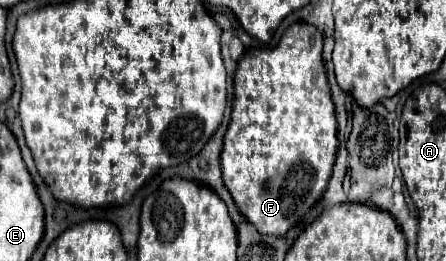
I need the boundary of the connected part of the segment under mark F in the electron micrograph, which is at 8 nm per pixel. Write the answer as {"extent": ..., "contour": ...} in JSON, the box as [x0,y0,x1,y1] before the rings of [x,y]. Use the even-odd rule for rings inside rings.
{"extent":[220,23,338,235],"contour":[[[294,23],[286,29],[280,43],[272,51],[252,49],[248,53],[244,53],[242,59],[238,61],[238,69],[236,69],[236,75],[234,75],[232,119],[230,119],[226,137],[224,137],[224,145],[222,145],[222,153],[220,153],[220,167],[222,167],[224,185],[230,191],[232,199],[236,201],[236,207],[246,217],[246,221],[256,225],[256,229],[260,229],[260,233],[264,233],[264,235],[284,235],[290,227],[294,227],[308,213],[308,209],[322,197],[322,193],[324,193],[324,189],[330,181],[330,175],[332,175],[332,167],[334,167],[334,159],[336,159],[336,151],[338,151],[338,139],[336,139],[334,103],[332,103],[332,97],[330,97],[330,85],[328,85],[328,79],[326,79],[322,49],[324,49],[324,37],[314,25]]]}

